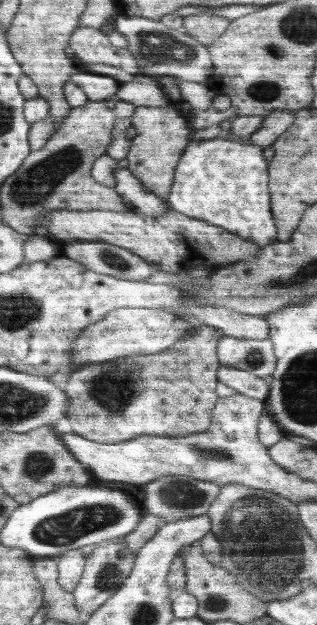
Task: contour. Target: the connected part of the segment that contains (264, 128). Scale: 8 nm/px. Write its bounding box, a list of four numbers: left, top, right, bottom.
[248,110,294,148]

